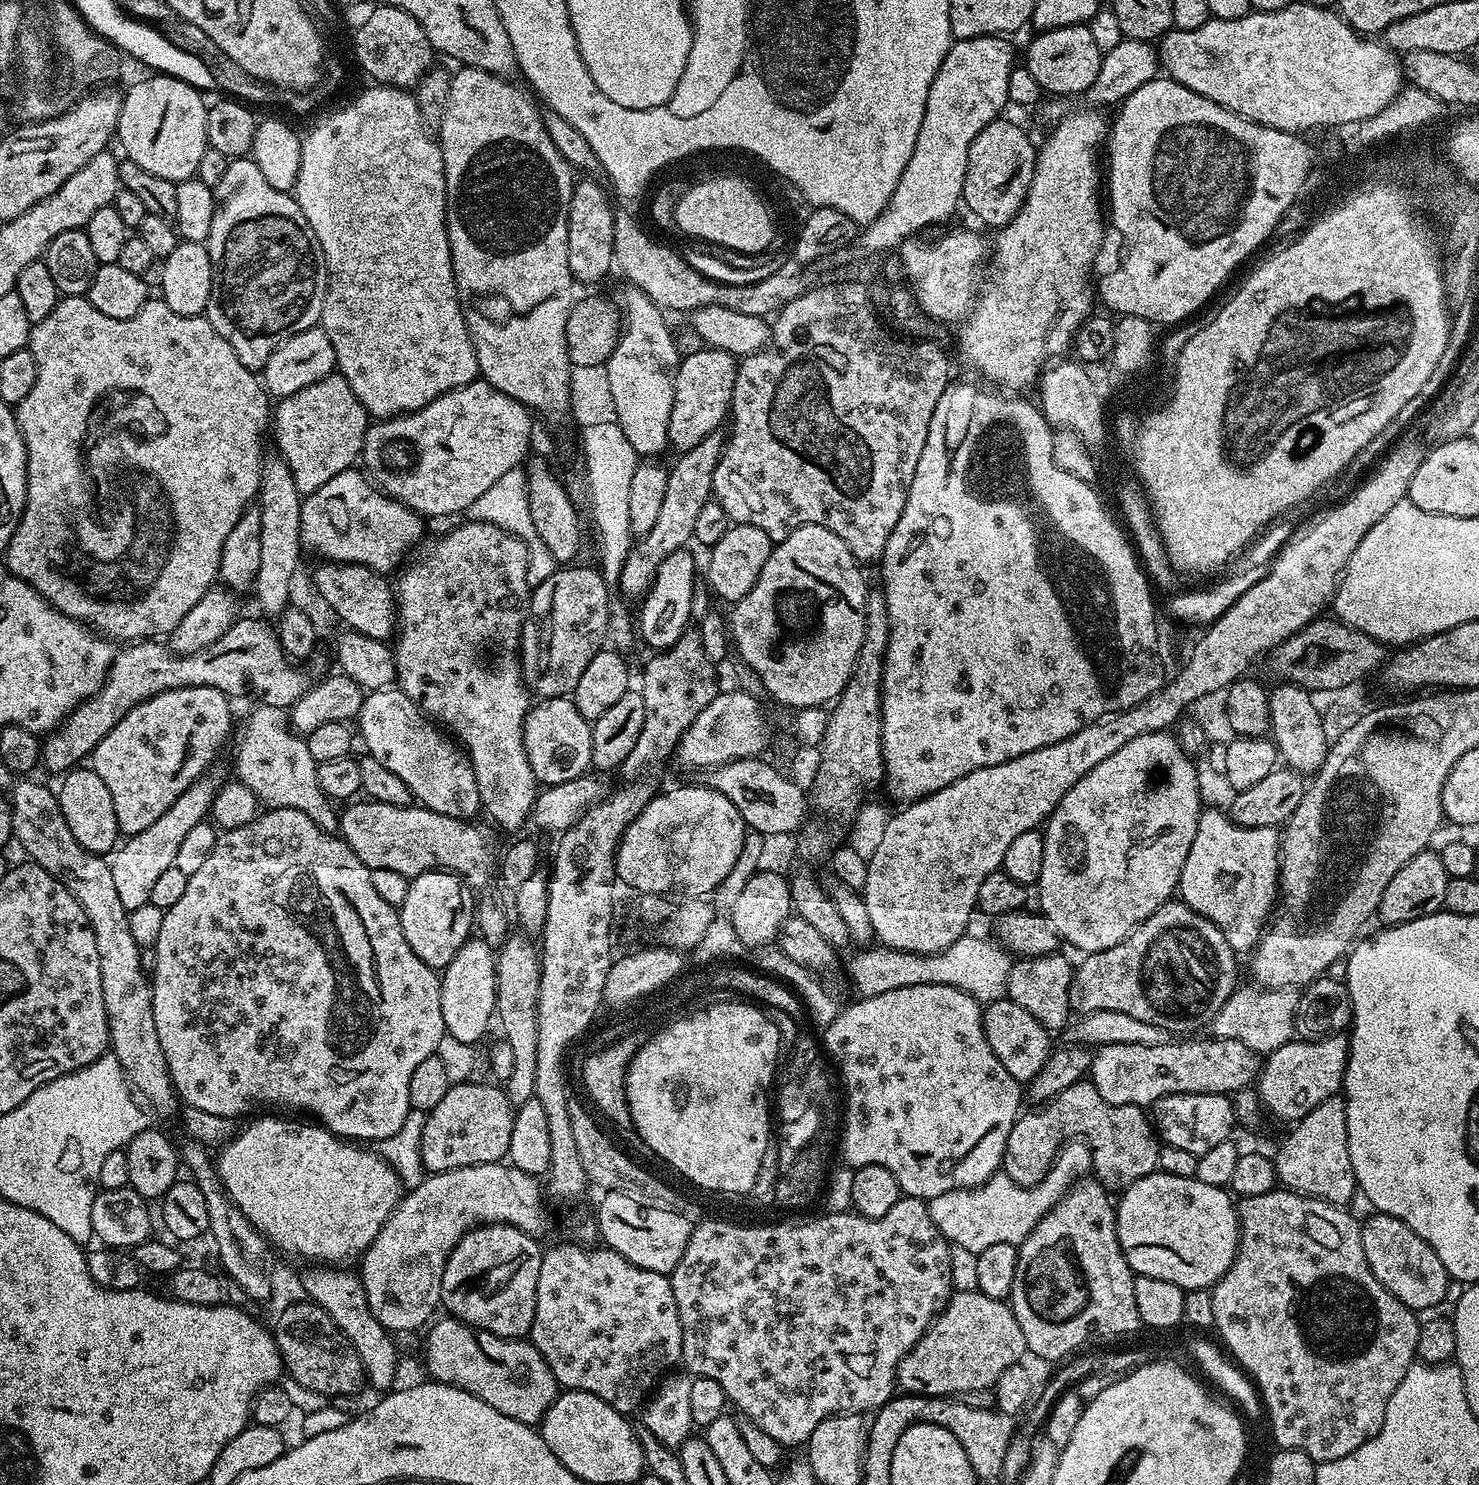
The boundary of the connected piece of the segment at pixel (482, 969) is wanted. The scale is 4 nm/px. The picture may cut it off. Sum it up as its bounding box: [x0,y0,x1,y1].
[440,938,496,1045]

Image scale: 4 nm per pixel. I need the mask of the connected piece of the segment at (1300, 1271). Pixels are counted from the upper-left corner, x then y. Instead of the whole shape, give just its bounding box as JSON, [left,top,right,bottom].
[1210,1186,1421,1462]

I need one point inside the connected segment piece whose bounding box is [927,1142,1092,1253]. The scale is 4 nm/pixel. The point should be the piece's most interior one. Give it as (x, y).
(999, 1210)

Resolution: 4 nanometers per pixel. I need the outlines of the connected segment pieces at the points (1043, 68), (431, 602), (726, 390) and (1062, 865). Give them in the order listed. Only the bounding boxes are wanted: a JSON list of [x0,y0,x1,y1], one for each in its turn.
[[1026,23,1102,98],[394,520,538,830],[668,346,737,454],[1038,731,1202,954]]

